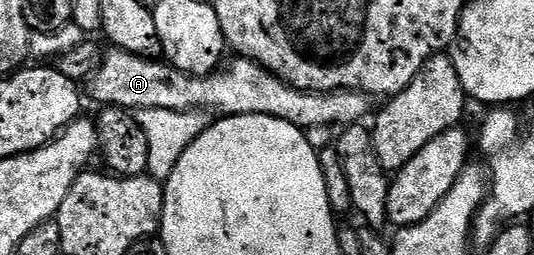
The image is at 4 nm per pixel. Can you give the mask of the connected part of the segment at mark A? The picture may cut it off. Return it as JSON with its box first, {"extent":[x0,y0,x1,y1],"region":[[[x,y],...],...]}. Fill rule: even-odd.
{"extent":[85,49,372,129],"region":[[[118,49],[108,52],[108,55],[106,52],[102,56],[101,65],[95,70],[95,74],[86,80],[85,88],[91,94],[92,101],[99,103],[98,105],[120,107],[130,113],[145,109],[206,109],[211,113],[220,111],[218,114],[223,117],[268,115],[300,129],[331,127],[334,123],[339,123],[340,128],[359,125],[366,120],[363,118],[367,114],[372,114],[372,96],[364,95],[362,91],[302,91],[285,80],[278,79],[269,69],[251,59],[235,57],[231,64],[228,62],[210,75],[190,75],[159,59],[146,59]]]}

